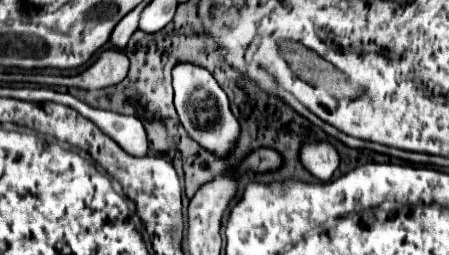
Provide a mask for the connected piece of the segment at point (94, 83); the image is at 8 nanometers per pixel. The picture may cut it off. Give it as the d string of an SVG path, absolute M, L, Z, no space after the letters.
M106 49L100 53L96 63L92 63L86 71L64 77L64 75L42 75L38 73L34 79L38 85L62 85L62 87L82 87L82 89L102 89L120 83L128 73L128 57L120 49Z

